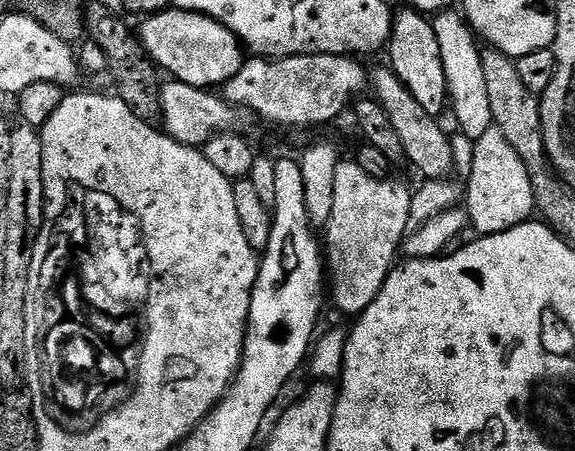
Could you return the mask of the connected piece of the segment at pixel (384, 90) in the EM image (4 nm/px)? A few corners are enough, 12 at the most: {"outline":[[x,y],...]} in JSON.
{"outline":[[388,66],[371,92],[426,181],[454,171],[450,133]]}

